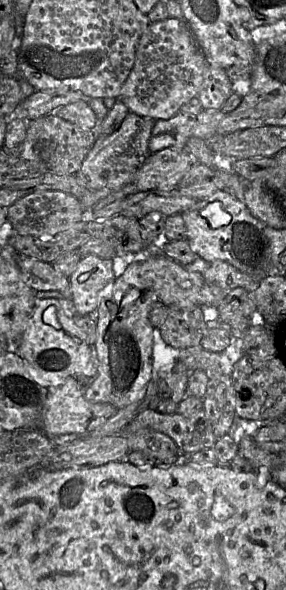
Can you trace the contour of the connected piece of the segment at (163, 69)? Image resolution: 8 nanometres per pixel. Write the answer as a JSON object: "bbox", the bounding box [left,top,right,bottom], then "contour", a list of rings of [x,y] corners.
{"bbox":[119,17,206,119],"contour":[[[170,17],[150,23],[140,37],[135,64],[121,89],[119,99],[132,113],[152,119],[169,119],[185,103],[197,97],[206,66],[205,56],[184,19]]]}

